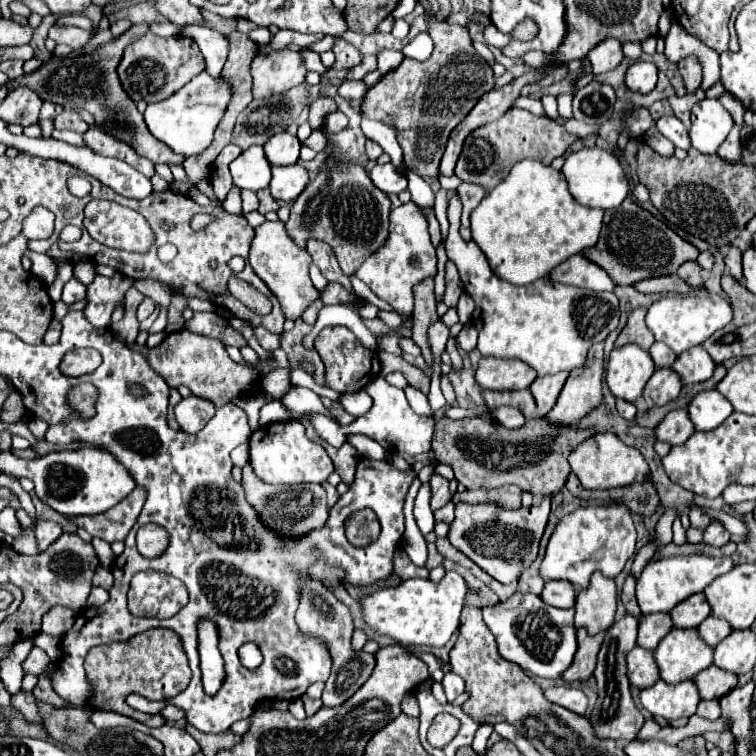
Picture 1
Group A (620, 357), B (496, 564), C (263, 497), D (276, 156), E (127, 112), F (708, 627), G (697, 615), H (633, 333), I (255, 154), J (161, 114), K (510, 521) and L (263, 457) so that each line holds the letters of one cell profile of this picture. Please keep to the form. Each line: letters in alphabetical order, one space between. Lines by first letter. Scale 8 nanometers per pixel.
A
B K
C
D
E
F
G
H
I
J
L

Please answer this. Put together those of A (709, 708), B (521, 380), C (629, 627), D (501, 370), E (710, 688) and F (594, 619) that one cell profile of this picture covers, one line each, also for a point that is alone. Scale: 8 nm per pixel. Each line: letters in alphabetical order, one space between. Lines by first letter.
A
B D
C
E
F

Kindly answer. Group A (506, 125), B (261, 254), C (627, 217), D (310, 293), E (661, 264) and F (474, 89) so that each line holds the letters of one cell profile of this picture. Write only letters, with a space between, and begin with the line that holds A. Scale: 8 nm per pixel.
A
B D
C E
F

